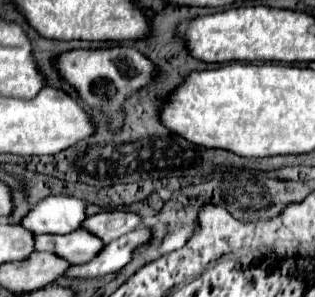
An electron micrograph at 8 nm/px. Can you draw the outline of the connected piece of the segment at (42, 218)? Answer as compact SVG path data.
M49 196L39 202L21 224L33 234L69 234L87 218L87 202L75 196Z

